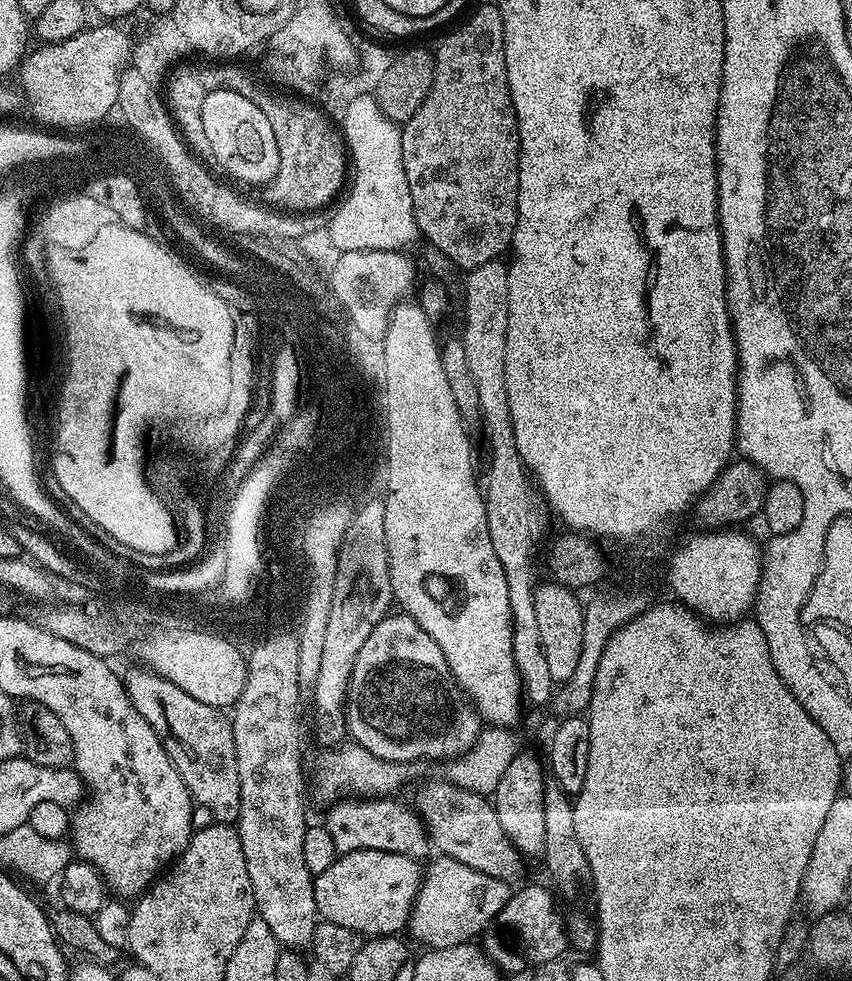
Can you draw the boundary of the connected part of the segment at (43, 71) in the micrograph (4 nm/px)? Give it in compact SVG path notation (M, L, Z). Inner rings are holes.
M100 22L97 28L85 27L83 32L74 34L74 38L66 38L53 44L41 43L40 48L33 47L20 61L18 69L18 87L25 90L46 90L48 102L54 106L64 106L64 122L66 130L80 130L80 120L92 120L97 113L93 111L94 104L117 105L121 73L129 67L133 56L134 40L127 36L116 22Z

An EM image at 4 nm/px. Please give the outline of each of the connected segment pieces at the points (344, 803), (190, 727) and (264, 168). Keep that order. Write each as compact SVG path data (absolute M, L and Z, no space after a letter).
M369 797L369 798L342 798L335 801L324 818L324 825L330 832L330 838L334 841L334 846L339 855L353 853L354 850L386 850L387 853L400 853L403 856L412 856L416 859L423 859L424 854L430 850L428 834L415 811L395 801L389 797Z
M147 667L132 668L123 677L130 702L158 734L170 762L178 770L193 801L209 812L217 824L235 825L240 819L242 786L238 786L238 758L234 758L232 721L221 709L206 706L198 698L190 698L182 686L174 686L166 678Z
M213 87L202 102L202 130L208 135L208 148L212 156L224 167L228 176L244 184L267 185L278 174L278 142L274 142L274 130L270 130L270 118L263 107L255 104L243 91Z

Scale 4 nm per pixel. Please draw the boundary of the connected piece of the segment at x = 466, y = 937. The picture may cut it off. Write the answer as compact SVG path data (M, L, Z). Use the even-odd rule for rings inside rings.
M437 855L435 859L429 868L427 865L423 869L407 927L413 938L421 940L428 950L475 941L492 923L502 906L506 906L510 895L509 885L503 880L470 870L470 866L462 866L462 862L449 856Z

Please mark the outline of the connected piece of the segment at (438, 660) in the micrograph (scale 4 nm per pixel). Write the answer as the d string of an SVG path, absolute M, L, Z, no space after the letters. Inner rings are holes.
M389 614L370 630L370 638L362 642L354 670L348 674L346 725L349 737L361 744L370 754L383 760L444 760L451 762L469 752L480 737L482 721L471 700L456 685L456 679L442 654L442 646L403 614Z

